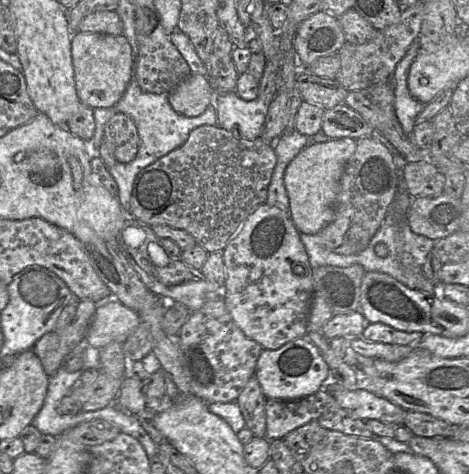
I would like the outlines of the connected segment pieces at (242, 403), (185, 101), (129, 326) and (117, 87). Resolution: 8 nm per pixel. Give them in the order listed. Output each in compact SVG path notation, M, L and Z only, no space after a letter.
M253 376L236 400L246 427L258 438L265 438L266 435L266 399L258 380Z
M191 73L169 93L173 110L186 117L197 117L214 103L214 90L207 78Z
M109 296L96 307L84 340L87 345L98 349L115 341L122 344L140 322L137 312Z
M77 31L71 37L71 55L80 102L91 108L114 106L131 80L133 57L126 37Z

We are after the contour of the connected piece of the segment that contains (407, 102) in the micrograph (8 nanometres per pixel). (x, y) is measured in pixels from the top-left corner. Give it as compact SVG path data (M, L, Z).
M419 37L413 41L404 57L398 62L392 75L394 110L404 134L409 138L416 125L416 117L424 104L414 99L408 89L407 78L410 67L419 54Z

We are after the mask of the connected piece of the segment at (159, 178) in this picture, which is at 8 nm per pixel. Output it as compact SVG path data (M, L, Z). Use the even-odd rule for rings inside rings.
M203 125L194 129L186 142L177 149L159 158L154 163L140 171L134 181L134 186L130 201L128 216L148 226L166 225L177 229L182 229L193 236L196 244L203 247L208 253L222 252L227 243L239 232L246 218L253 213L267 199L268 186L276 165L276 154L274 145L263 142L262 140L237 139L227 130L217 126Z

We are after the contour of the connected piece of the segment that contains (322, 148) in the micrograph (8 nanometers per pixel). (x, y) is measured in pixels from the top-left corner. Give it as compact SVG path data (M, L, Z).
M332 139L305 147L287 166L284 183L290 202L290 216L300 233L318 234L334 217L334 203L345 165L356 150L356 139Z

